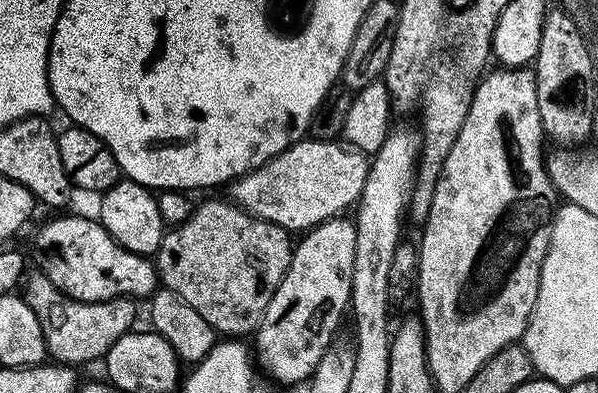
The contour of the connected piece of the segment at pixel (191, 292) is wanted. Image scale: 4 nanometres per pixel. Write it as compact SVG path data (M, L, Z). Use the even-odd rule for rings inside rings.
M228 199L225 200L207 200L194 207L194 211L189 215L188 220L178 223L175 227L168 229L163 240L160 242L160 247L155 255L155 265L157 268L158 279L160 283L172 291L178 298L184 300L185 304L196 312L199 316L203 316L204 320L216 333L229 338L243 338L245 334L254 333L258 323L261 322L263 312L270 303L271 296L282 282L283 276L286 275L287 268L290 266L290 260L293 258L293 240L290 233L283 229L282 226L271 224L269 221L263 221L259 217L255 217L248 211L242 210L240 206Z

